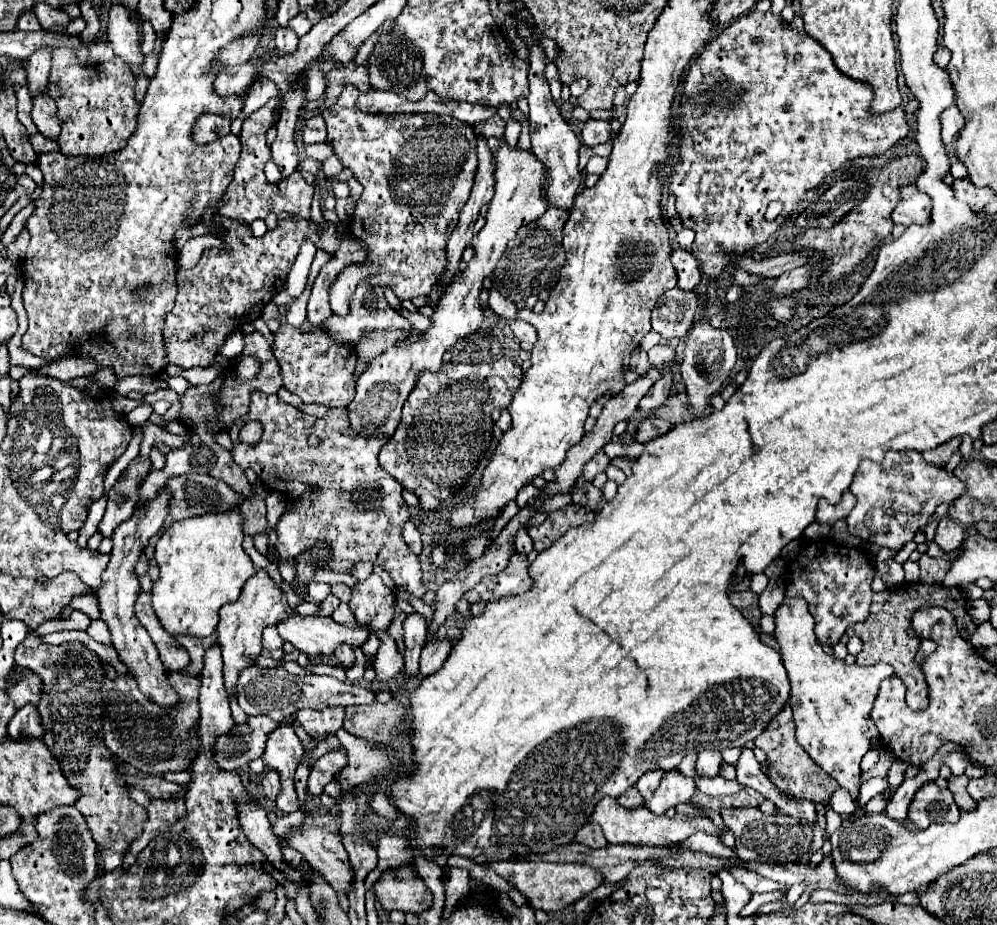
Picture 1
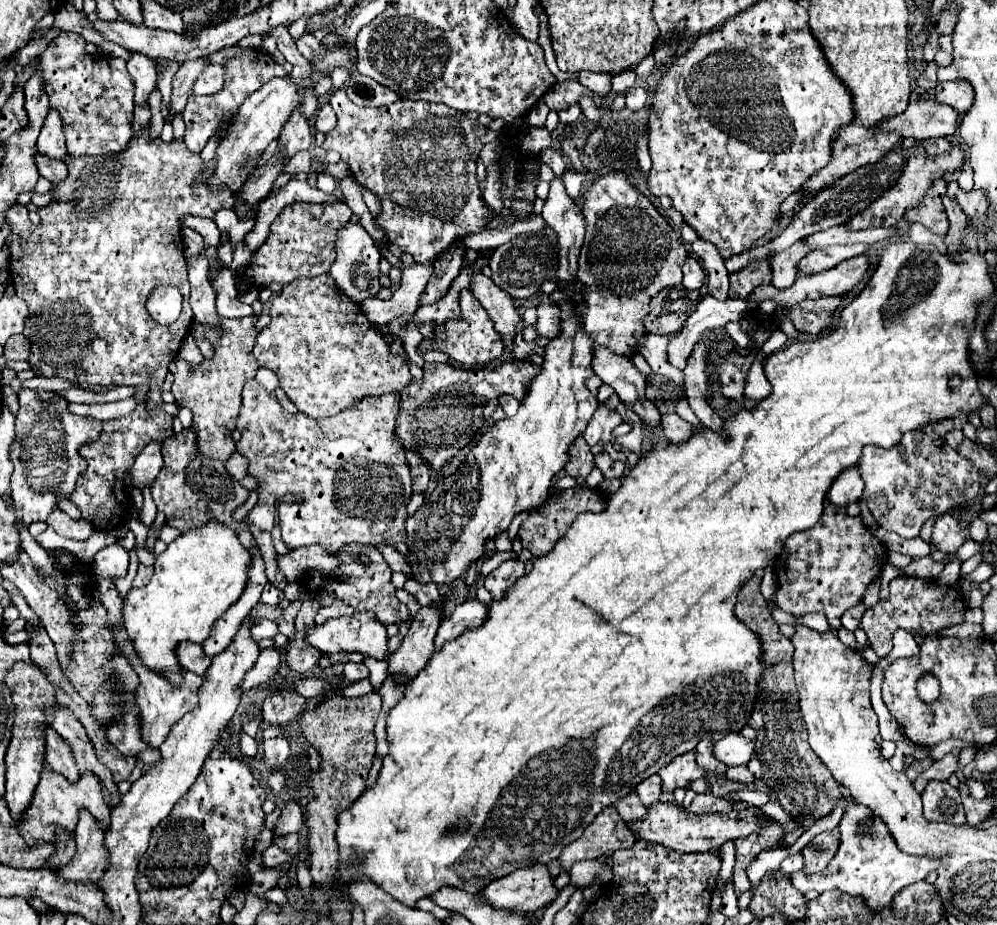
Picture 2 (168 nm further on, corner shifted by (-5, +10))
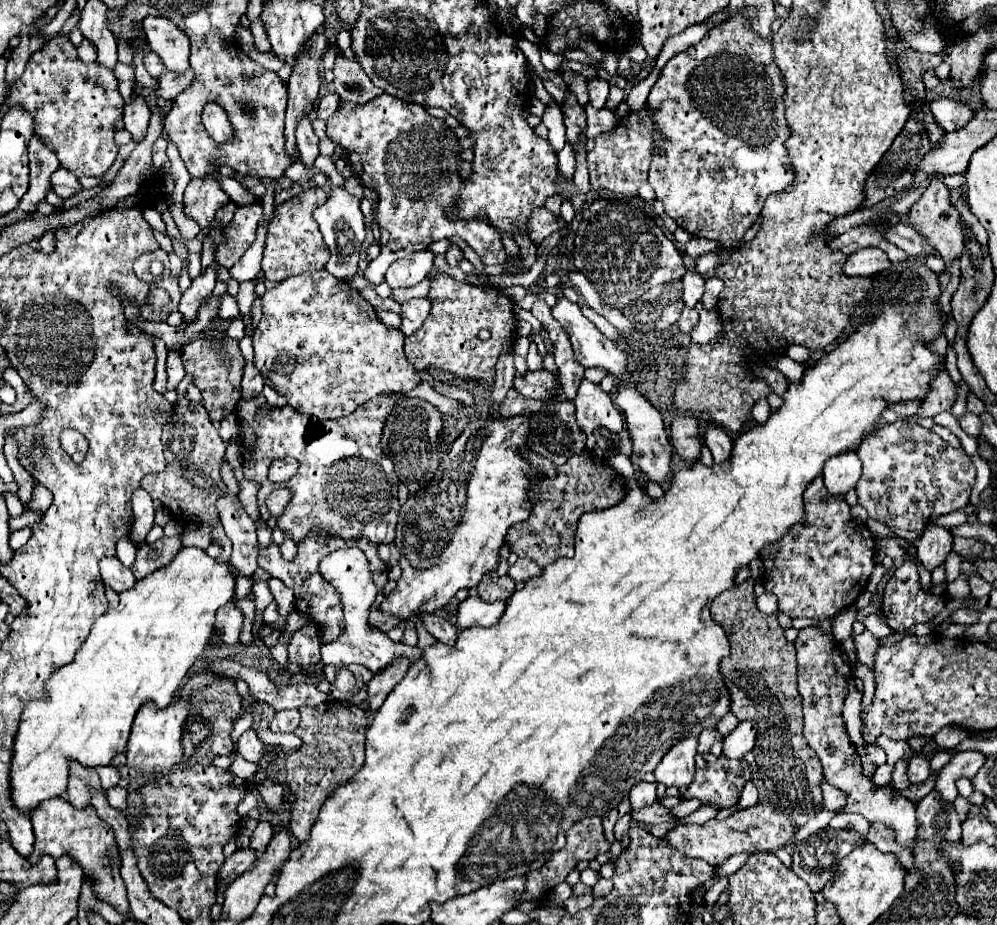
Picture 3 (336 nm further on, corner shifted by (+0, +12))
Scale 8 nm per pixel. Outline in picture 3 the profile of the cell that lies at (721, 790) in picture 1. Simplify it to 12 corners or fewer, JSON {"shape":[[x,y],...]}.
{"shape":[[702,730],[698,754],[708,754],[712,744],[722,740],[718,730]]}

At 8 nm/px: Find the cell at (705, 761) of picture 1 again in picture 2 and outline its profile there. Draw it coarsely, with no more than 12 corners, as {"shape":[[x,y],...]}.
{"shape":[[727,734],[715,744],[715,756],[727,766],[753,758],[753,740]]}

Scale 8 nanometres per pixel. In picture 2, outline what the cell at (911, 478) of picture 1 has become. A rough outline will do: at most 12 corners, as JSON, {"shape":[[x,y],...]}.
{"shape":[[943,438],[865,446],[863,498],[879,526],[917,538],[981,492]]}

